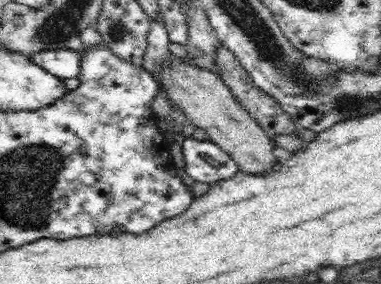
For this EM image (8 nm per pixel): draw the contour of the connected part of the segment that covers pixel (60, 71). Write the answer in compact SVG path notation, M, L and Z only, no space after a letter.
M41 50L41 52L35 52L30 58L47 72L62 79L77 78L81 72L81 51Z

